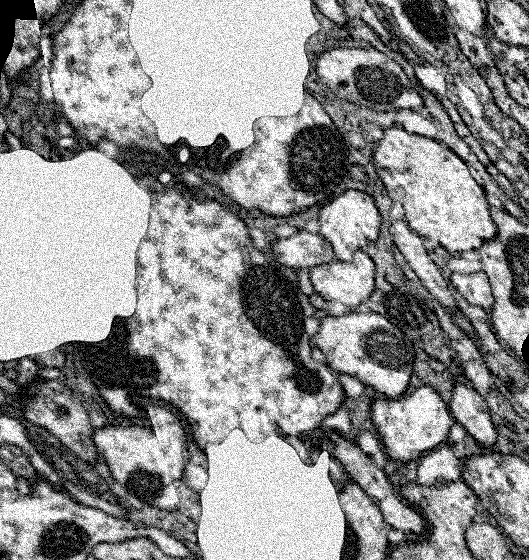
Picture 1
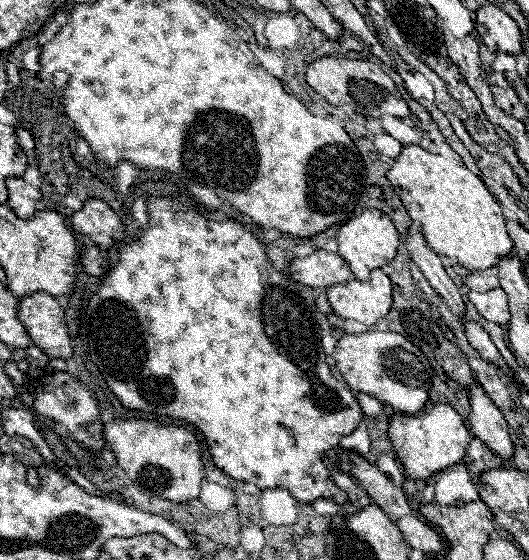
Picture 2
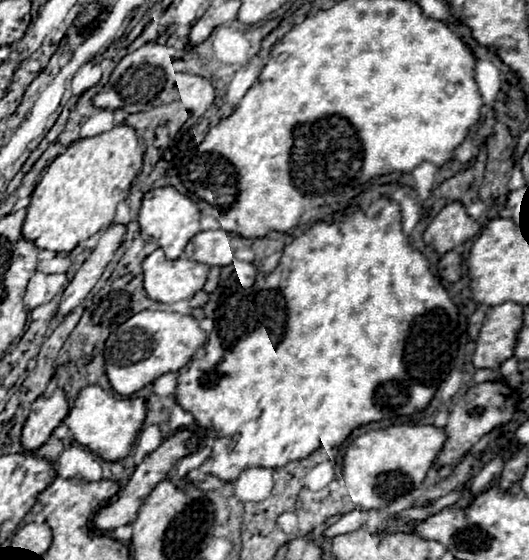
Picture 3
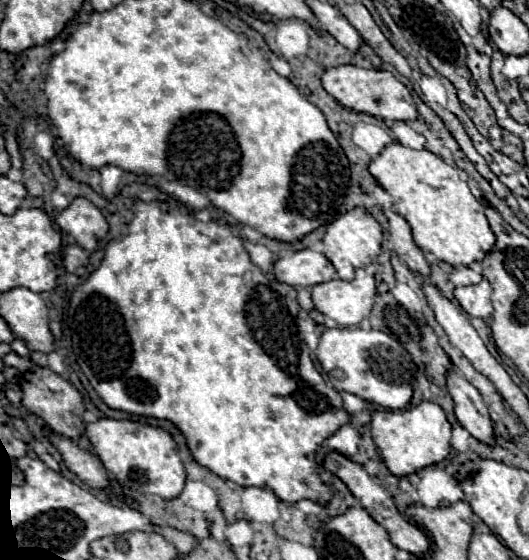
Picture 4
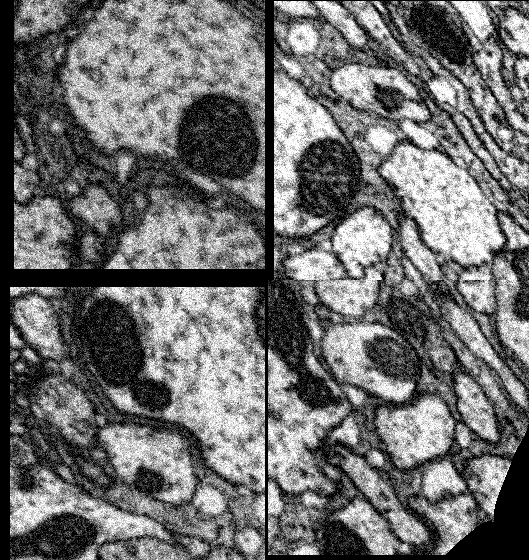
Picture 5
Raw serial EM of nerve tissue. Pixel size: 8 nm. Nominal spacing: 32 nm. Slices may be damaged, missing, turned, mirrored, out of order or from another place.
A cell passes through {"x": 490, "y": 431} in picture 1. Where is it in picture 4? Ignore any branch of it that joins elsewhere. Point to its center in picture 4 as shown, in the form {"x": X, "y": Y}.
{"x": 471, "y": 412}

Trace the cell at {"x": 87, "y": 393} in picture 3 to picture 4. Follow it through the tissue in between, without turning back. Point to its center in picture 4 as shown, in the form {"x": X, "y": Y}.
{"x": 409, "y": 440}

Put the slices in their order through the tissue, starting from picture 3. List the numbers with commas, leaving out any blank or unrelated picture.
3, 1, 2, 5, 4

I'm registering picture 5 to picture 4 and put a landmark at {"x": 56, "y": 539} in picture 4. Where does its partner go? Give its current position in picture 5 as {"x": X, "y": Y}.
{"x": 66, "y": 545}

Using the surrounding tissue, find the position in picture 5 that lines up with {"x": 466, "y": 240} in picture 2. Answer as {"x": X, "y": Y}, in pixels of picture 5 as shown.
{"x": 460, "y": 237}

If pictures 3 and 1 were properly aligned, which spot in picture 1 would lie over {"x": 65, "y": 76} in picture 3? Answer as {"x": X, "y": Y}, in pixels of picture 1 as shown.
{"x": 453, "y": 76}

